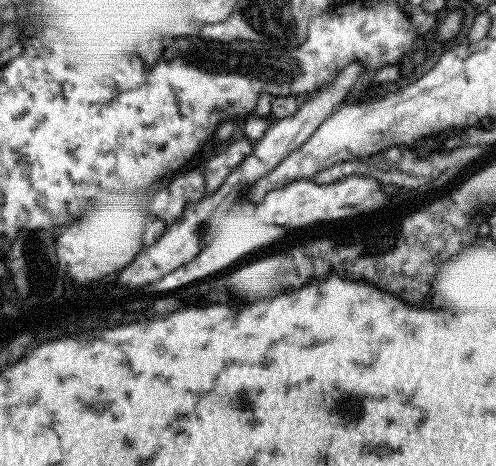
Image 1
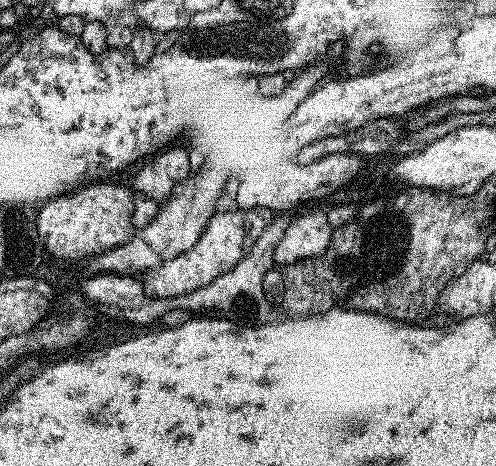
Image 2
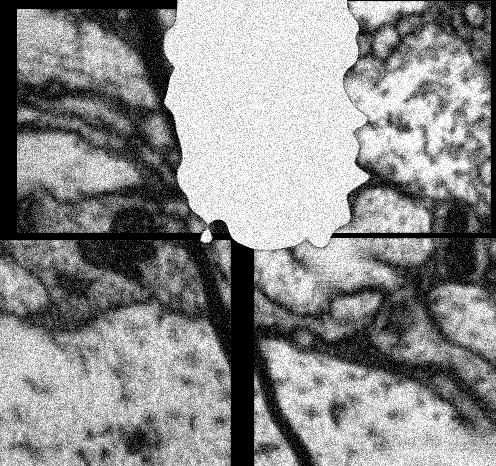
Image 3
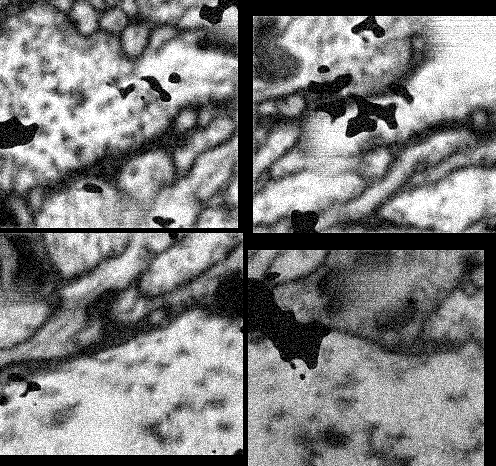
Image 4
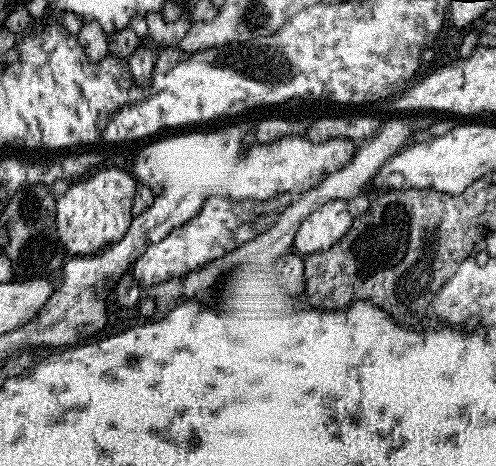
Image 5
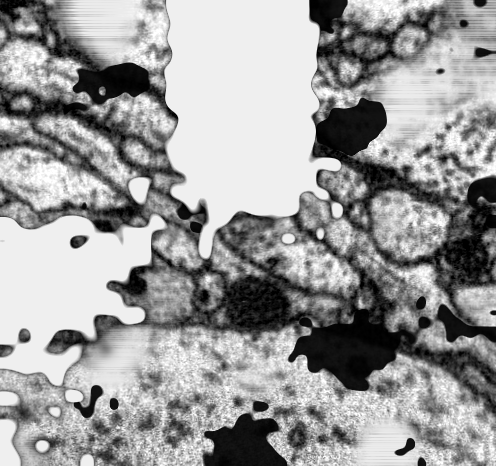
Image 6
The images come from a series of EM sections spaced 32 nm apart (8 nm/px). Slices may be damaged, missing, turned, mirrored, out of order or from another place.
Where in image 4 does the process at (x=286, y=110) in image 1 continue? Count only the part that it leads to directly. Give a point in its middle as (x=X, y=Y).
(x=289, y=106)

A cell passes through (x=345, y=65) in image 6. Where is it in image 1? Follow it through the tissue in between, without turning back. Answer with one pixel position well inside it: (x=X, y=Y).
(x=149, y=47)

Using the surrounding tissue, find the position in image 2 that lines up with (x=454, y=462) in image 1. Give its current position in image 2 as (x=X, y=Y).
(x=463, y=464)

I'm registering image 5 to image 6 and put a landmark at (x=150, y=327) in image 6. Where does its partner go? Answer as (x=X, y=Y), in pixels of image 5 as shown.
(x=350, y=316)

